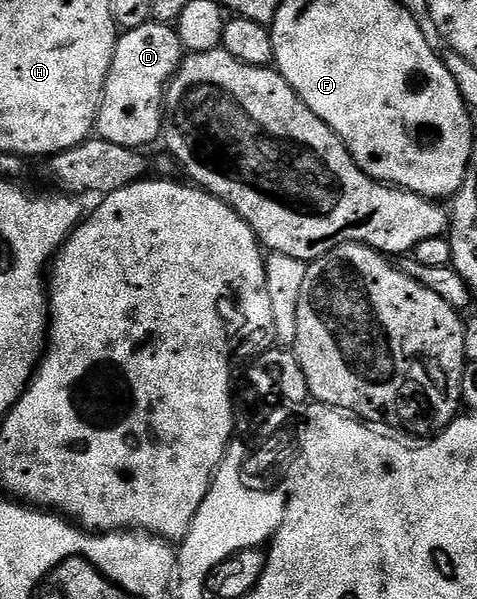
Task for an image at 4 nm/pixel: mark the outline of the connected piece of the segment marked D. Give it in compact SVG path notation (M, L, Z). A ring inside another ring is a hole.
M155 20L143 27L126 29L117 38L111 71L107 75L95 133L100 140L119 143L119 147L144 150L163 133L165 89L183 60L183 46L172 24Z

